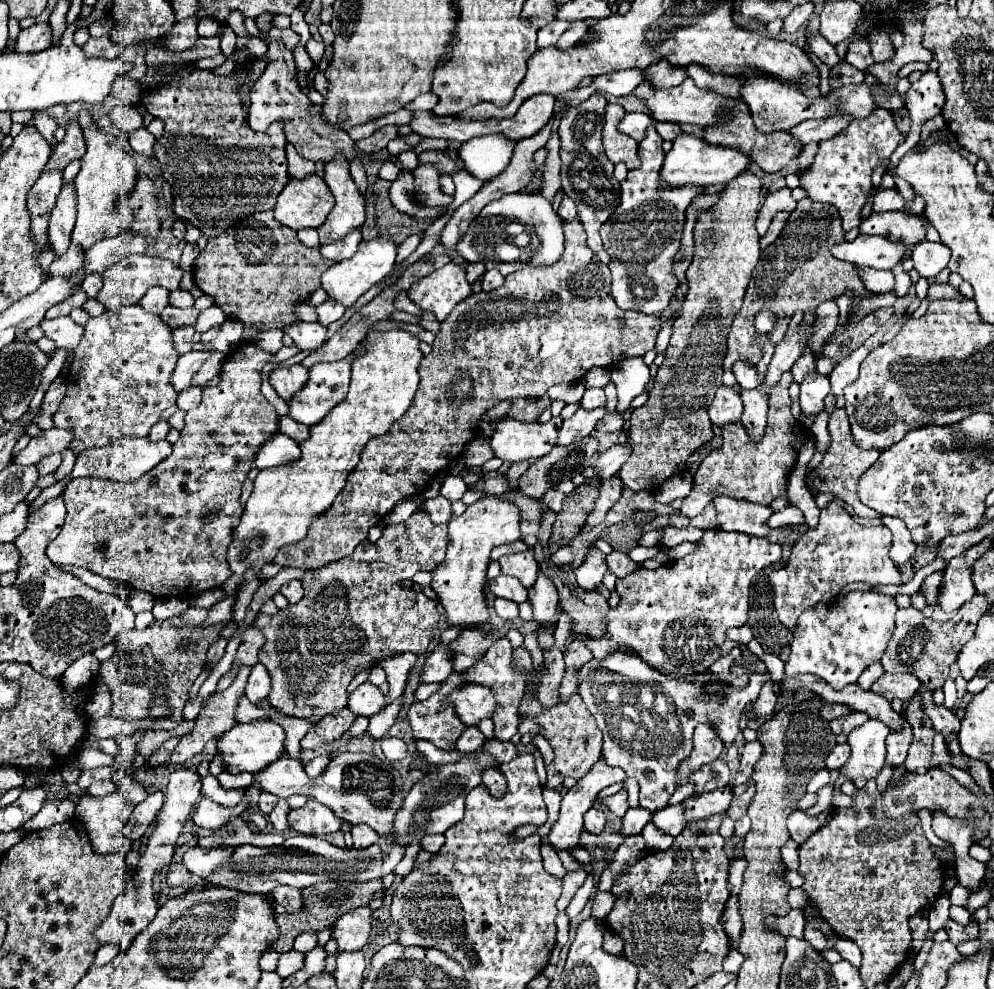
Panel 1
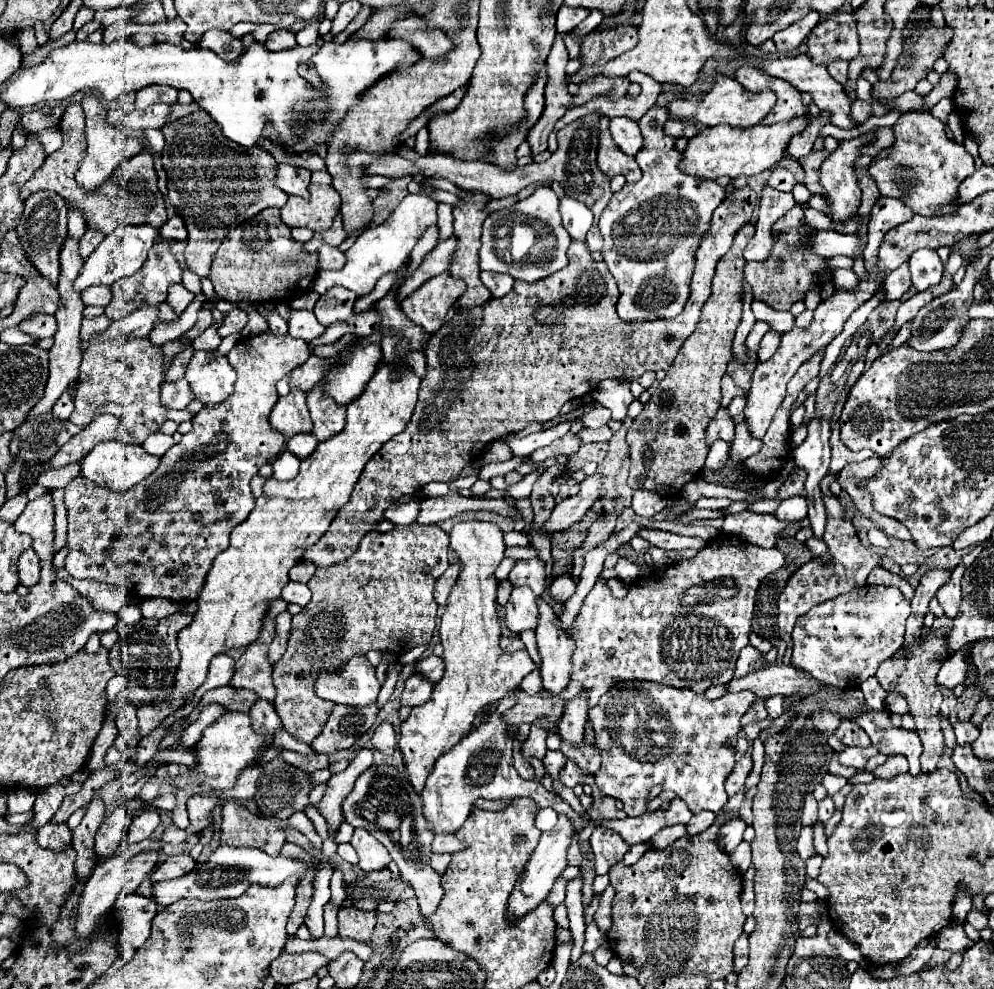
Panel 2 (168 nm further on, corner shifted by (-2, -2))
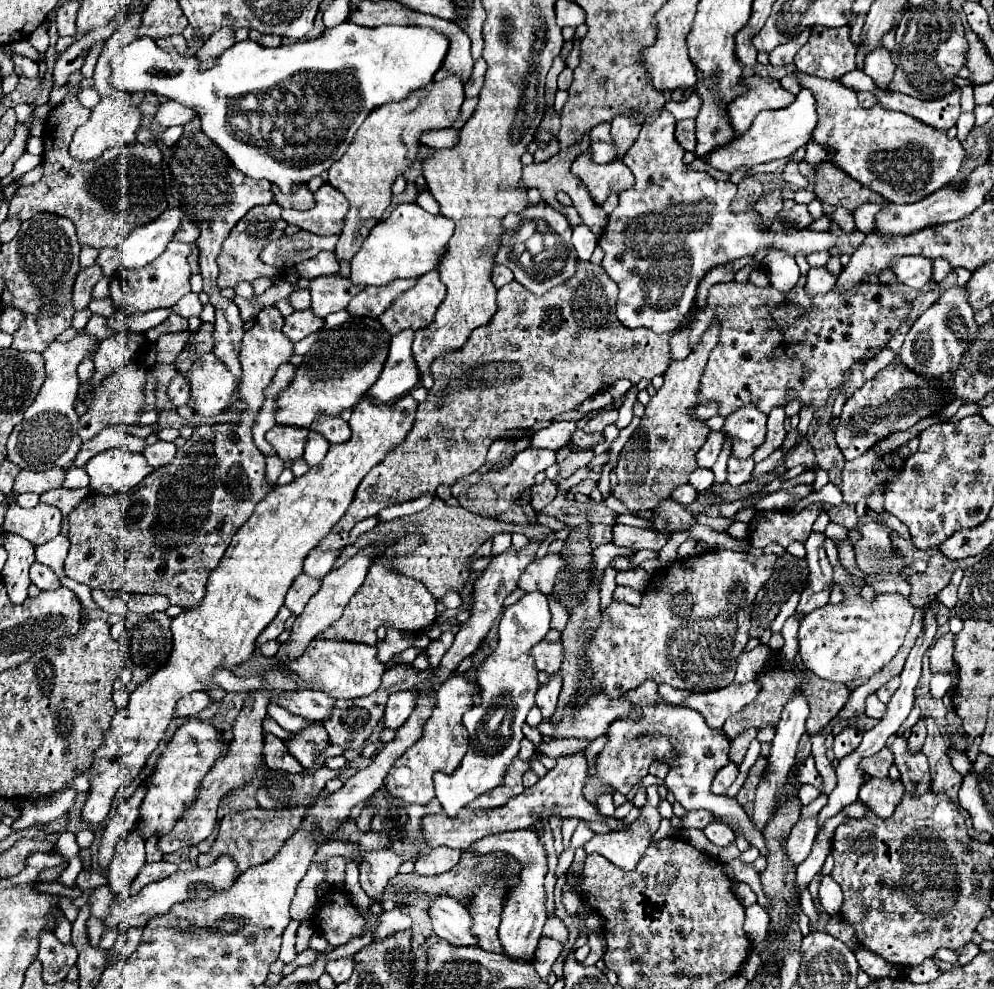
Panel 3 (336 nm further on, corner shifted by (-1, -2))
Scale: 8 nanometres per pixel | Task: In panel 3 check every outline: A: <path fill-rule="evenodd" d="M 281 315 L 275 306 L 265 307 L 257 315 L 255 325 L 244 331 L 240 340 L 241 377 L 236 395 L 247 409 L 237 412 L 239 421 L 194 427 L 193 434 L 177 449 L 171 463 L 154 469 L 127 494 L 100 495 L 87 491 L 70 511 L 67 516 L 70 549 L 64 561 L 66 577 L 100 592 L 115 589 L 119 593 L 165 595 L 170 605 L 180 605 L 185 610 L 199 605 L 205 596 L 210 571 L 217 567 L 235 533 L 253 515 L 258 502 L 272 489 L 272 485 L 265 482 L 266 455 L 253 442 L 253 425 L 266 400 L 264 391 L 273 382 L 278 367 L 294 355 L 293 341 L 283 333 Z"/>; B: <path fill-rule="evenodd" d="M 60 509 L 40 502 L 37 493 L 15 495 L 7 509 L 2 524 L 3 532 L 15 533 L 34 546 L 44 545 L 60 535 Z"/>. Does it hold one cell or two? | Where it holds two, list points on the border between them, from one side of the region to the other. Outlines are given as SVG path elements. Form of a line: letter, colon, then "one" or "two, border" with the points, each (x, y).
A: one
B: two, border (12, 501), (24, 507), (30, 507), (39, 503)

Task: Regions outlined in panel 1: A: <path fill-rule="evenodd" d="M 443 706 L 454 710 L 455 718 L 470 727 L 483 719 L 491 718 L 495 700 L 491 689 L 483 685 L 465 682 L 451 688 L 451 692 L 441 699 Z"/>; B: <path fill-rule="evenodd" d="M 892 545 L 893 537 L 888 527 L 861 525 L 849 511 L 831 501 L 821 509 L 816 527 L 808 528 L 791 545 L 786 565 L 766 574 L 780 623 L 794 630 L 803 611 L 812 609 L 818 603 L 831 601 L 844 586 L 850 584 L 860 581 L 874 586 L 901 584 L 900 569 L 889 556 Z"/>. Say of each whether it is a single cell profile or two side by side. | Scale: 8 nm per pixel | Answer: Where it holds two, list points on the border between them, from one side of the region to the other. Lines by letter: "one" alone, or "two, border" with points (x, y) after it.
A: one
B: one

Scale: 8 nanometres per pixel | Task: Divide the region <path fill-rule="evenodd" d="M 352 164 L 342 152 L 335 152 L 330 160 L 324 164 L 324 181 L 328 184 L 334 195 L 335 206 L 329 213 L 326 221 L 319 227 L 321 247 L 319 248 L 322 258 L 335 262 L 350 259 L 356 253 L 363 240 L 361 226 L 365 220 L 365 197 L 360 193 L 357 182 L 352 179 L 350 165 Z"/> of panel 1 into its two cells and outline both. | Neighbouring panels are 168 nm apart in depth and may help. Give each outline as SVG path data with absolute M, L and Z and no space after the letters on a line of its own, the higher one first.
M335 152L324 164L323 178L334 195L335 206L319 227L321 245L337 241L364 223L365 197L352 179L351 164L342 152Z
M354 228L350 233L347 233L346 236L337 241L321 245L319 251L322 254L322 258L326 260L344 261L350 259L356 253L362 240L361 228Z

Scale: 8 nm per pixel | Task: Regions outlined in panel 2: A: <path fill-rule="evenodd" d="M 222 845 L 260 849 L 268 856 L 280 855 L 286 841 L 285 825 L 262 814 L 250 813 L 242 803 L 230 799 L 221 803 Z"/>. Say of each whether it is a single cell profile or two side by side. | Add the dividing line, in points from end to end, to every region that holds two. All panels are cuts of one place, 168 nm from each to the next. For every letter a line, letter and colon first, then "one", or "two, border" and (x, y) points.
A: one

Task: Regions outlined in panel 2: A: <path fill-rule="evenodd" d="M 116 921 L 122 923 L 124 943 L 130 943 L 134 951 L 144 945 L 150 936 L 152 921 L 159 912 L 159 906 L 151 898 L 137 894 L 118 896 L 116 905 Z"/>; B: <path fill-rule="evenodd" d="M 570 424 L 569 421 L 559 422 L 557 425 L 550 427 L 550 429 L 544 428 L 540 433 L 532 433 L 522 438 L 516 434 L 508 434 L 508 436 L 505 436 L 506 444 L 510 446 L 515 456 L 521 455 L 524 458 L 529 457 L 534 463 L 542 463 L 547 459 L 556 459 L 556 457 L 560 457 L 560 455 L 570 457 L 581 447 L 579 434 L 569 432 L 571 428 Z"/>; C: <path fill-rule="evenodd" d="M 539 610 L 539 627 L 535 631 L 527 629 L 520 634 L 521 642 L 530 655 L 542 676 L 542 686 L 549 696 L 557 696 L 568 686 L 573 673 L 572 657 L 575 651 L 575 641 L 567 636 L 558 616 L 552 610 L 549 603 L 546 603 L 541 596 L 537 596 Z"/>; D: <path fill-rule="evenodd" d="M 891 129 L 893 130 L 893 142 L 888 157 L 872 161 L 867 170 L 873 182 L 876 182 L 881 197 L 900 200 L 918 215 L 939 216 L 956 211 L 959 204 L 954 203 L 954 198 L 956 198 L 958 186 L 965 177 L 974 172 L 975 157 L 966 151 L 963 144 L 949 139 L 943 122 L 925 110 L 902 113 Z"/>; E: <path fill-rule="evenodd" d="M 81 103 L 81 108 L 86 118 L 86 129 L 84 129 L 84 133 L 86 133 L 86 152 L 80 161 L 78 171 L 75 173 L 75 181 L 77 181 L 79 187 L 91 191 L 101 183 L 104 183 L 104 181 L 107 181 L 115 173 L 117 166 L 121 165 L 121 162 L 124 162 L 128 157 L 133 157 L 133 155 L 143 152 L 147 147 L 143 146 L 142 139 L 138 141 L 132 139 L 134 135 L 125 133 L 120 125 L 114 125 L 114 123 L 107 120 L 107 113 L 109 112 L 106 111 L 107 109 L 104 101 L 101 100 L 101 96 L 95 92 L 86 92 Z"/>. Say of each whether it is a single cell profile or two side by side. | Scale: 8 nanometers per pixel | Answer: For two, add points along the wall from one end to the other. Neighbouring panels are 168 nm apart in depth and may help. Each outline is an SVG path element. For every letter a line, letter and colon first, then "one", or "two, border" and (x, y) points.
A: one
B: two, border (568, 433), (556, 438), (550, 444), (538, 448), (529, 457)
C: two, border (535, 631), (534, 635), (540, 658), (540, 669)
D: one
E: one

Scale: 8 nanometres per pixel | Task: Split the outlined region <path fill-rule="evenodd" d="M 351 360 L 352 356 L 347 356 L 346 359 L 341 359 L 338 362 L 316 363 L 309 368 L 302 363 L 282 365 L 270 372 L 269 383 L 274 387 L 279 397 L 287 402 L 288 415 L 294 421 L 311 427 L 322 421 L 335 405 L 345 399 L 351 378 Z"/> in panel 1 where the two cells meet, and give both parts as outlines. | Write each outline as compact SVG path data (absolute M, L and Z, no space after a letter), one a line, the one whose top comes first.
M347 356L346 359L341 359L338 362L316 363L316 365L309 367L309 376L307 376L306 383L287 402L288 415L294 421L303 423L307 427L322 421L324 416L335 405L343 401L347 395L351 378L351 360L352 356Z
M292 363L292 365L282 365L276 367L270 372L270 385L274 387L276 393L285 402L290 401L291 396L299 391L306 383L307 376L309 376L309 368L302 363Z

